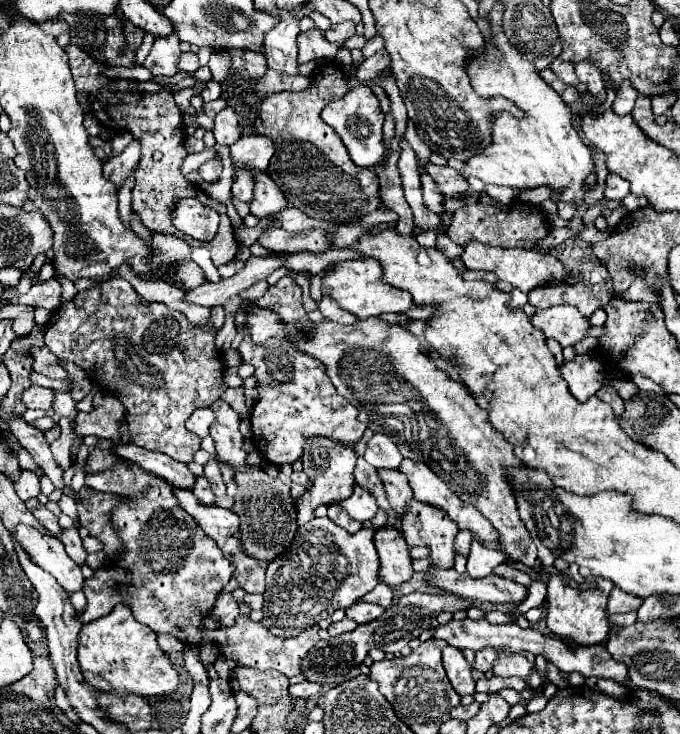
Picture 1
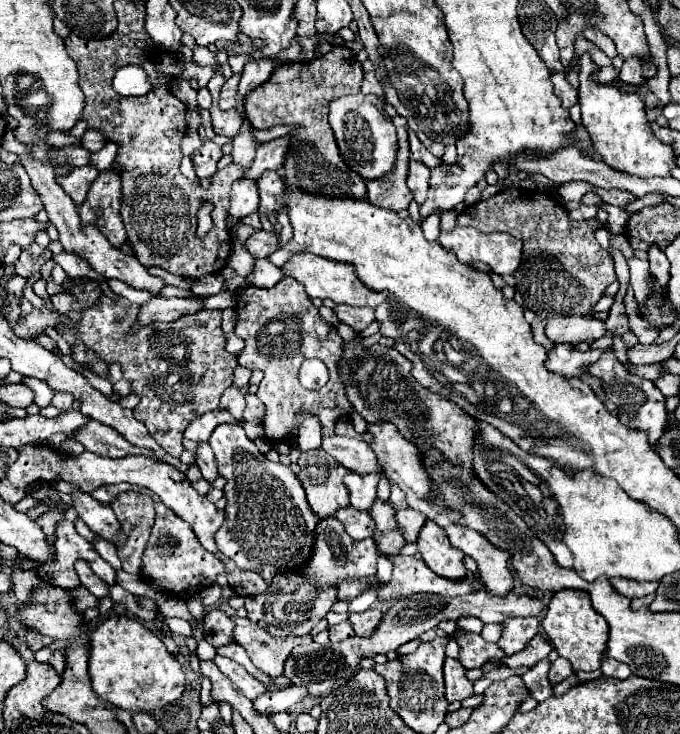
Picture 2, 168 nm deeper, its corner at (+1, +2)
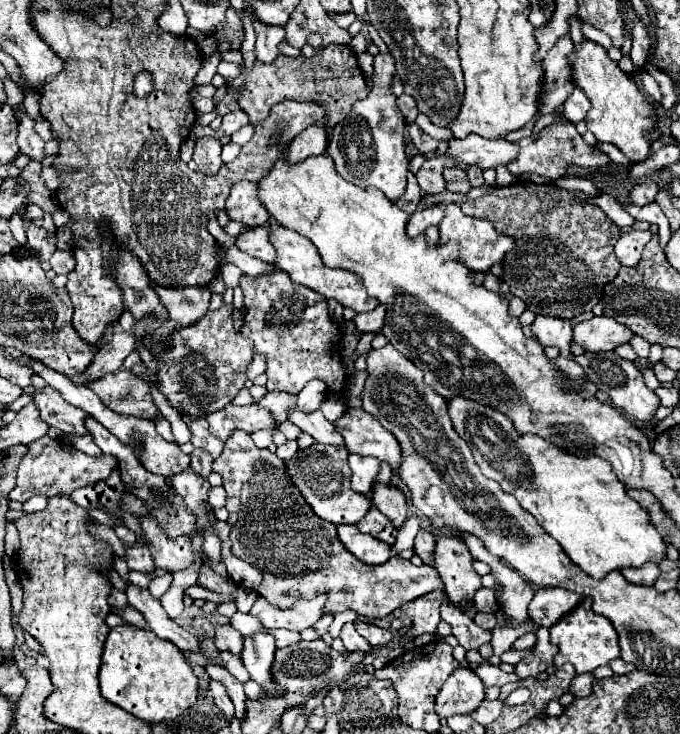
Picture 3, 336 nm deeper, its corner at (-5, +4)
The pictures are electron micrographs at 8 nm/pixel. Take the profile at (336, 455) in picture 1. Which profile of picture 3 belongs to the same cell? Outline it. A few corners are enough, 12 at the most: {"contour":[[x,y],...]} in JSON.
{"contour":[[313,444],[289,462],[313,512],[355,524],[371,508],[351,490],[345,448]]}

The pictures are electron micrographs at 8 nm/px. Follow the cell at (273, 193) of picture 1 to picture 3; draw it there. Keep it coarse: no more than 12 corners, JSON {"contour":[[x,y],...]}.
{"contour":[[261,26],[257,32],[257,62],[273,62],[279,56],[277,44],[283,40],[283,28]]}

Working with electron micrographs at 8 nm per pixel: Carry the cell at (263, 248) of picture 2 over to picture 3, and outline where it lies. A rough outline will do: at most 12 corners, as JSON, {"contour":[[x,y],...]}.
{"contour":[[251,228],[237,246],[253,258],[275,262],[269,228]]}

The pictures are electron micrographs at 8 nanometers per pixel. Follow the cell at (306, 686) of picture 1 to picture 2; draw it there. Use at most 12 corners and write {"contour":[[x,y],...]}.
{"contour":[[307,688],[263,692],[253,708],[263,716],[287,712],[307,696]]}

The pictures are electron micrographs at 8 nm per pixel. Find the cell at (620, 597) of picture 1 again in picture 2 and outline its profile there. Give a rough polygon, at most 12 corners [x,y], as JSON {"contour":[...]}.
{"contour":[[611,580],[619,594],[641,598],[653,594],[657,584],[639,584],[635,580]]}

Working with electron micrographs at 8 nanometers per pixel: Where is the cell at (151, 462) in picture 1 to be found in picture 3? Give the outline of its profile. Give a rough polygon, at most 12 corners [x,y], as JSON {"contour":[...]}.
{"contour":[[47,386],[33,402],[63,434],[89,434],[85,414]]}

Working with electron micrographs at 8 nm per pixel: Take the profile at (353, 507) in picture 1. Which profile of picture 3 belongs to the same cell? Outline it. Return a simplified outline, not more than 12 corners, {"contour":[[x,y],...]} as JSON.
{"contour":[[349,454],[351,488],[371,494],[381,462]]}

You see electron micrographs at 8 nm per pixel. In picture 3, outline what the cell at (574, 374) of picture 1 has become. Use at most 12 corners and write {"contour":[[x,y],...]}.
{"contour":[[537,316],[533,334],[541,346],[555,346],[563,358],[571,352],[571,322]]}

